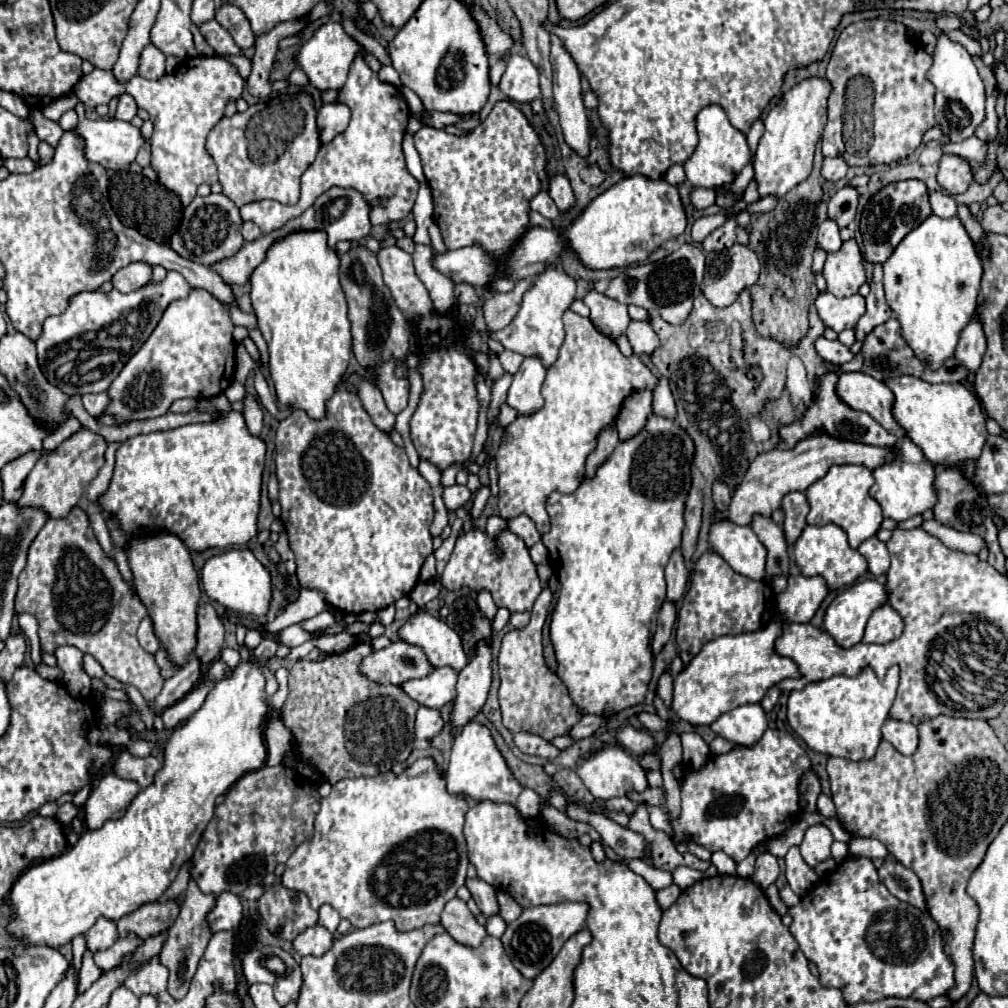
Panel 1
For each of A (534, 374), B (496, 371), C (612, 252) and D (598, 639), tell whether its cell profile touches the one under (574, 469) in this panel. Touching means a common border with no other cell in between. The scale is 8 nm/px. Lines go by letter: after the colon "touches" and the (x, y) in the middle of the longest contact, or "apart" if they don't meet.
A: touches (541, 397)
B: apart
C: apart
D: touches (547, 498)

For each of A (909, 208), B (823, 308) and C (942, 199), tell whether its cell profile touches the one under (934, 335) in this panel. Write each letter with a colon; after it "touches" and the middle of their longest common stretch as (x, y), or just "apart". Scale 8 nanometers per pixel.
A: touches (905, 235)
B: apart
C: touches (943, 217)

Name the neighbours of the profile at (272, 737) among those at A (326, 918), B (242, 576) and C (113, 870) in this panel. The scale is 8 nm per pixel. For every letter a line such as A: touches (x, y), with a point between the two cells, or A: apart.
A: apart
B: apart
C: touches (265, 741)

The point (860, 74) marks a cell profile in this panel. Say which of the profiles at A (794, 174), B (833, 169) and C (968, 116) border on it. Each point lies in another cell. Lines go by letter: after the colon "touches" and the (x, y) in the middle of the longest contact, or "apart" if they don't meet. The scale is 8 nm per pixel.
A: touches (826, 105)
B: touches (839, 155)
C: touches (934, 88)

